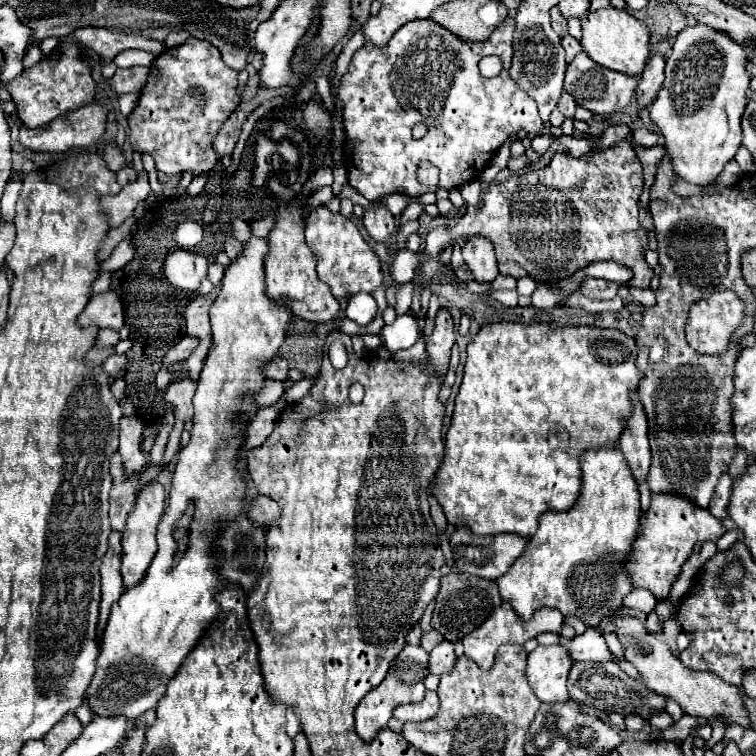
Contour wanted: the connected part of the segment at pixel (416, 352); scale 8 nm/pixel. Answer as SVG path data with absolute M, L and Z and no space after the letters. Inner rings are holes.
M419 337L419 340L417 340L411 348L397 351L394 354L393 359L395 361L421 360L421 362L427 362L427 354L425 354L425 342L423 342L423 338Z

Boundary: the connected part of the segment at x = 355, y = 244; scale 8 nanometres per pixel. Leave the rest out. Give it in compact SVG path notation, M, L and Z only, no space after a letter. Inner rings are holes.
M317 206L309 212L305 228L307 246L317 258L317 274L331 288L331 294L339 300L357 292L373 292L381 286L381 264L371 246L363 240L359 228L343 214L333 214L327 206Z

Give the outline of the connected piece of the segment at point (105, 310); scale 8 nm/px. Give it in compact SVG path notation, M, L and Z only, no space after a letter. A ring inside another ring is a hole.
M107 290L101 294L95 294L83 314L79 316L81 326L97 324L99 328L115 328L119 330L125 324L125 310L123 310L123 298L115 290Z

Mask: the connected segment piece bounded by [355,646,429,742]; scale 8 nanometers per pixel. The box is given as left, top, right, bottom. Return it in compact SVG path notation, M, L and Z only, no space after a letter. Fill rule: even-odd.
M405 646L405 650L395 658L395 662L391 662L391 670L387 672L387 678L359 702L359 706L355 708L355 728L363 740L369 742L371 738L375 738L375 734L381 728L387 726L389 718L393 716L395 706L423 700L425 696L423 680L429 674L427 658L429 654L421 646Z

